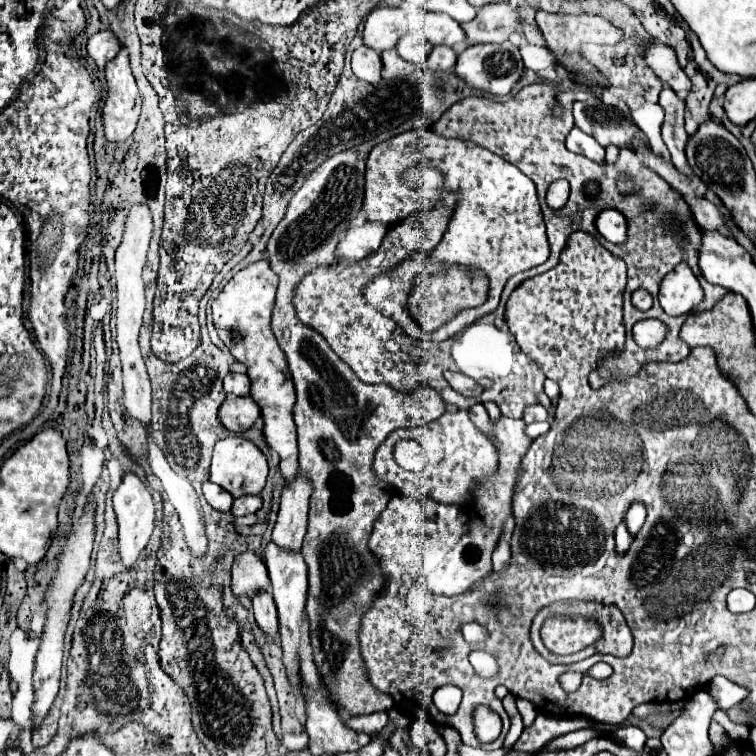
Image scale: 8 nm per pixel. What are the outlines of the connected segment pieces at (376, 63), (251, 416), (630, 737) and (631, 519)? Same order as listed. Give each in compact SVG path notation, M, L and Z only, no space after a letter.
M360 45L354 53L352 53L352 71L358 79L362 81L368 81L368 83L378 83L382 77L382 59L380 59L380 53L366 47L366 45Z
M228 397L220 405L218 417L228 431L244 433L256 423L256 419L260 417L260 409L250 397Z
M634 725L618 727L616 733L614 733L614 737L616 737L620 743L624 743L624 745L628 745L628 747L634 747L634 749L642 749L644 743L646 743L644 731L638 729L638 727L634 727Z
M634 503L628 513L626 513L626 527L628 527L628 533L630 537L636 537L636 533L642 529L644 525L644 519L646 519L646 509L644 505L640 503Z

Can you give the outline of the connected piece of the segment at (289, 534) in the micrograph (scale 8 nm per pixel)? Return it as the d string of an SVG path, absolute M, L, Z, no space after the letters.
M298 471L296 479L286 483L280 497L278 521L272 531L272 541L280 547L300 549L308 523L308 501L312 495L310 479Z

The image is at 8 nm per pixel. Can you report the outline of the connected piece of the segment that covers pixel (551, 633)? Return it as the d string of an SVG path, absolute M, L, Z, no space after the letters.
M582 617L548 619L542 627L544 645L558 655L568 655L584 649L600 637L600 627Z

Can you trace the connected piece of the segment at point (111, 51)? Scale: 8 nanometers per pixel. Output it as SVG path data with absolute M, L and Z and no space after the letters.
M98 31L88 39L86 49L88 49L88 55L96 61L96 65L104 69L104 65L118 55L120 43L112 31Z

